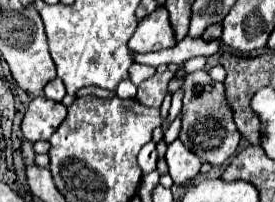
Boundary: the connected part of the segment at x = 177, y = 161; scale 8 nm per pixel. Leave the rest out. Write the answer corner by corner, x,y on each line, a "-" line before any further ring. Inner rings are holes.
179,139
169,145
165,159
169,165
169,175
177,185
191,181
201,169
201,159
197,159
197,155
193,155
193,151
189,151

